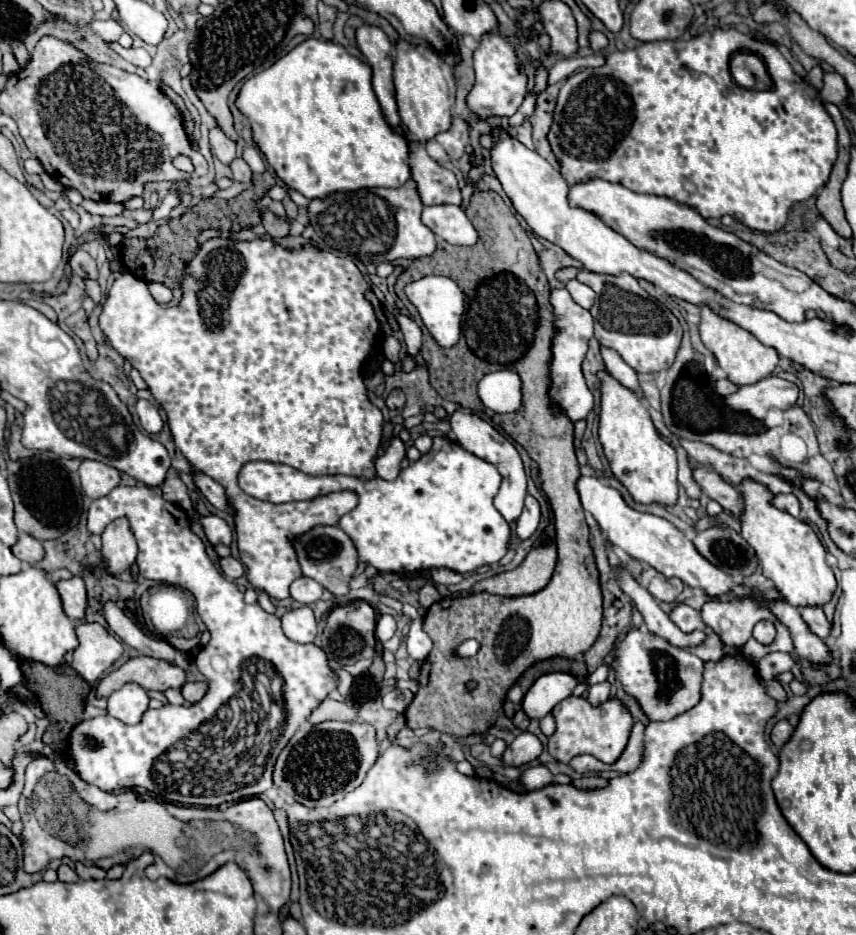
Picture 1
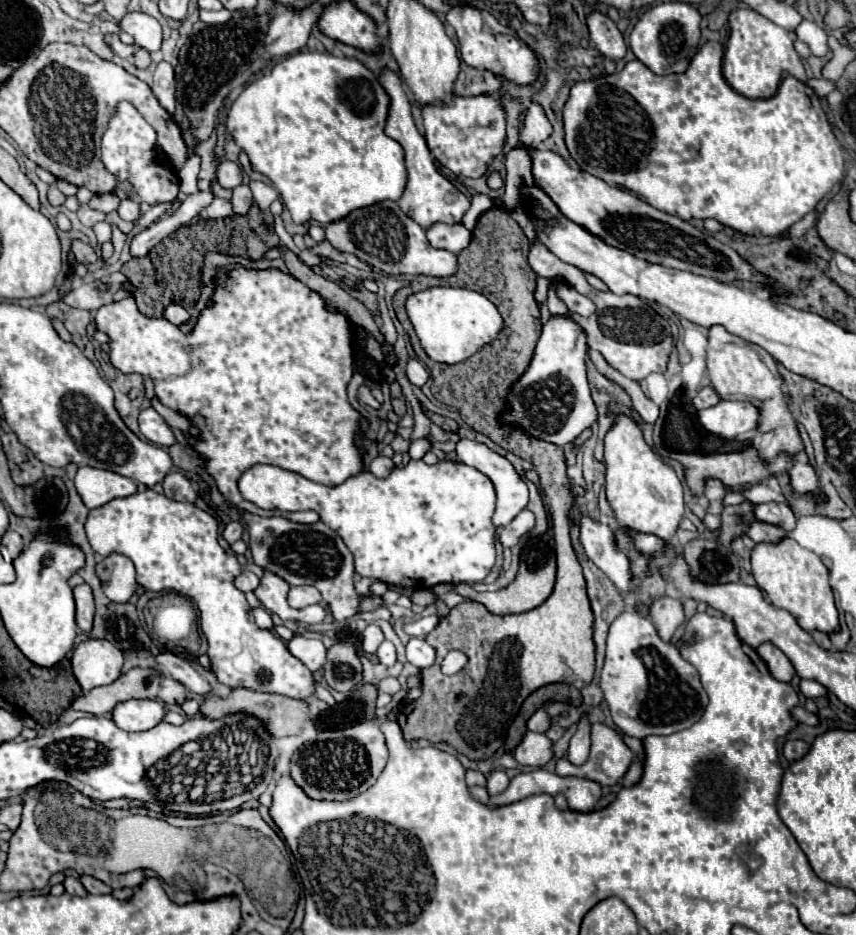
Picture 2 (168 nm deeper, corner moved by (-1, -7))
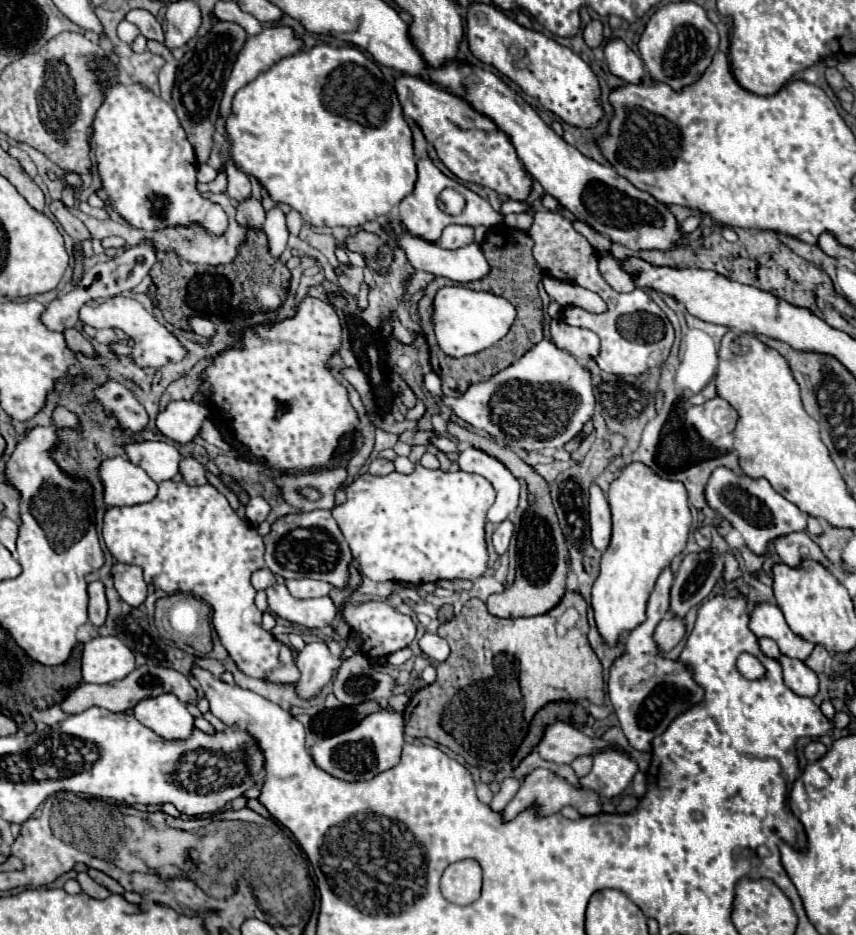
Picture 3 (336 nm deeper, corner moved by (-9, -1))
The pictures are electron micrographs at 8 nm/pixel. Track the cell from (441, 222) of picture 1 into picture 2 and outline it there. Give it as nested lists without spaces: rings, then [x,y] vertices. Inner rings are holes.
[[[433,223],[433,227],[429,227],[425,233],[433,247],[447,249],[451,253],[459,253],[471,243],[471,231],[465,229],[461,223]]]

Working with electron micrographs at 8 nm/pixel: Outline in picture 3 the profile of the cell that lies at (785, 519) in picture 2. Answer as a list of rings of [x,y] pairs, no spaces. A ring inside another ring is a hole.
[[[717,467],[707,485],[705,485],[705,499],[711,509],[717,511],[717,515],[727,521],[733,529],[737,529],[745,545],[755,553],[755,555],[765,555],[769,551],[769,545],[777,537],[785,537],[795,531],[805,531],[807,529],[807,517],[783,495],[779,495],[769,481],[765,479],[753,479],[743,473],[733,473],[727,467]]]

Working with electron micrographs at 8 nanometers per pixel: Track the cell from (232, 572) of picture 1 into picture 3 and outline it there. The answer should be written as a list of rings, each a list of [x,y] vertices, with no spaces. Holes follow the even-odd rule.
[[[259,569],[259,571],[255,571],[255,573],[253,573],[251,583],[253,583],[253,587],[255,587],[255,589],[267,589],[267,587],[275,585],[275,583],[277,583],[277,579],[275,579],[275,575],[273,575],[269,569]]]

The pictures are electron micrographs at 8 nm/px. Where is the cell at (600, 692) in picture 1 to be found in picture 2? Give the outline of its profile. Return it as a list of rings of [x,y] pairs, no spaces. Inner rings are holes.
[[[583,713],[577,725],[577,733],[571,737],[569,743],[569,761],[575,765],[585,763],[589,755],[589,745],[591,745],[591,721],[589,721],[589,713]]]

